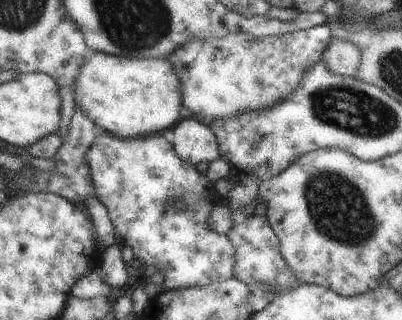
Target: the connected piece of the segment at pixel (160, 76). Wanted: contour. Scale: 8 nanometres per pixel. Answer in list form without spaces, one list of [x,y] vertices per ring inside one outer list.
[[[94,51],[81,63],[73,79],[74,106],[105,132],[130,138],[162,133],[185,115],[179,79],[167,59],[129,59]]]

